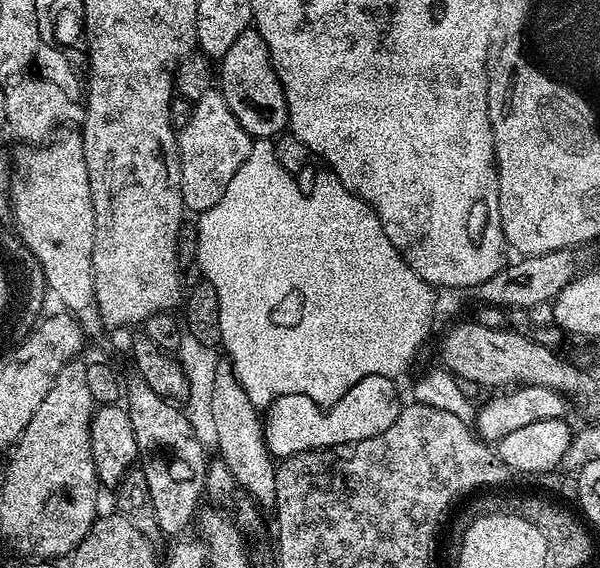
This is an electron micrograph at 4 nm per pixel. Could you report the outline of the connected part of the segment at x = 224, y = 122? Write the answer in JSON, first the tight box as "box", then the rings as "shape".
{"box":[177,88,254,216],"shape":[[[214,88],[207,92],[207,96],[199,96],[199,100],[193,103],[191,120],[187,120],[187,124],[180,127],[177,139],[177,155],[181,157],[181,201],[184,209],[194,210],[194,215],[200,216],[206,210],[215,208],[223,192],[227,192],[227,184],[231,184],[231,176],[235,176],[243,160],[247,160],[253,143],[254,139],[249,137],[243,124],[235,120],[235,112],[227,108],[227,100],[223,100],[220,89]]]}

